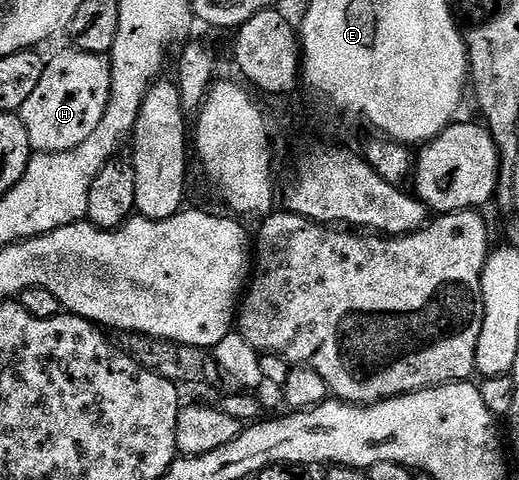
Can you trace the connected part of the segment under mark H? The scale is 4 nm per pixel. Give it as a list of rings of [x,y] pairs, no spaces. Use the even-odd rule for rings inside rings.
[[[72,47],[66,49],[66,53],[57,53],[46,60],[39,87],[35,87],[19,110],[29,136],[29,148],[41,155],[78,149],[82,140],[97,130],[113,97],[110,58]]]

